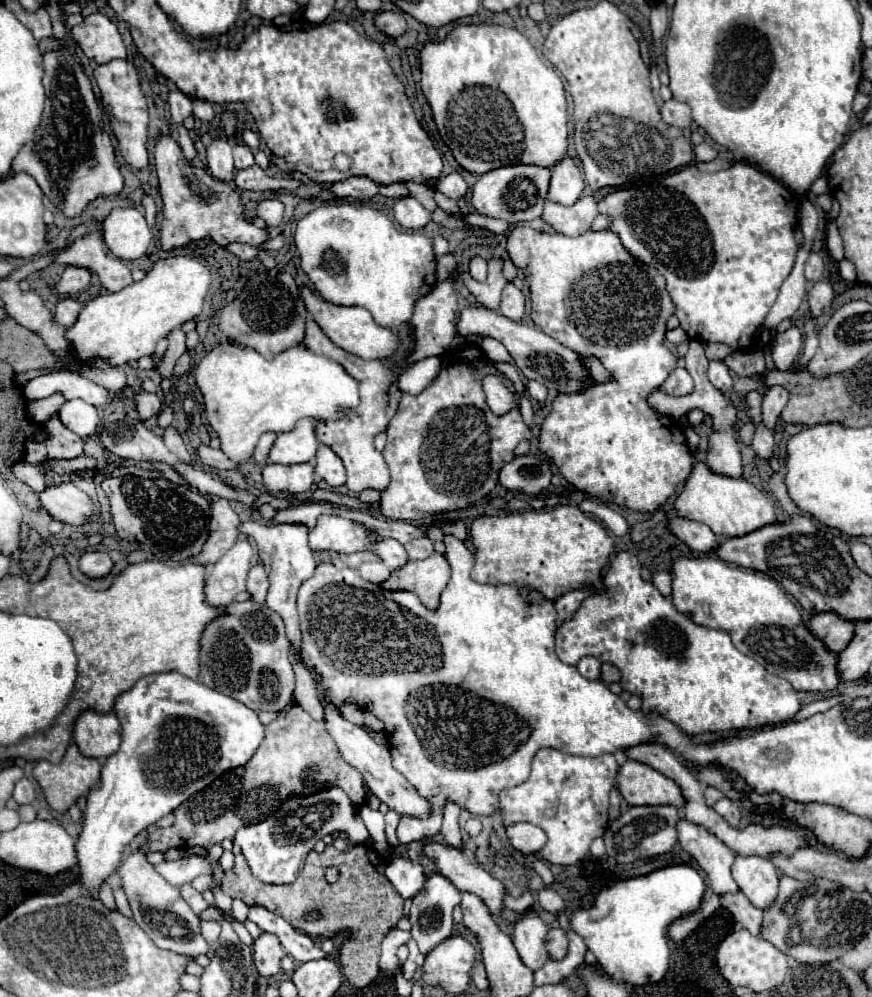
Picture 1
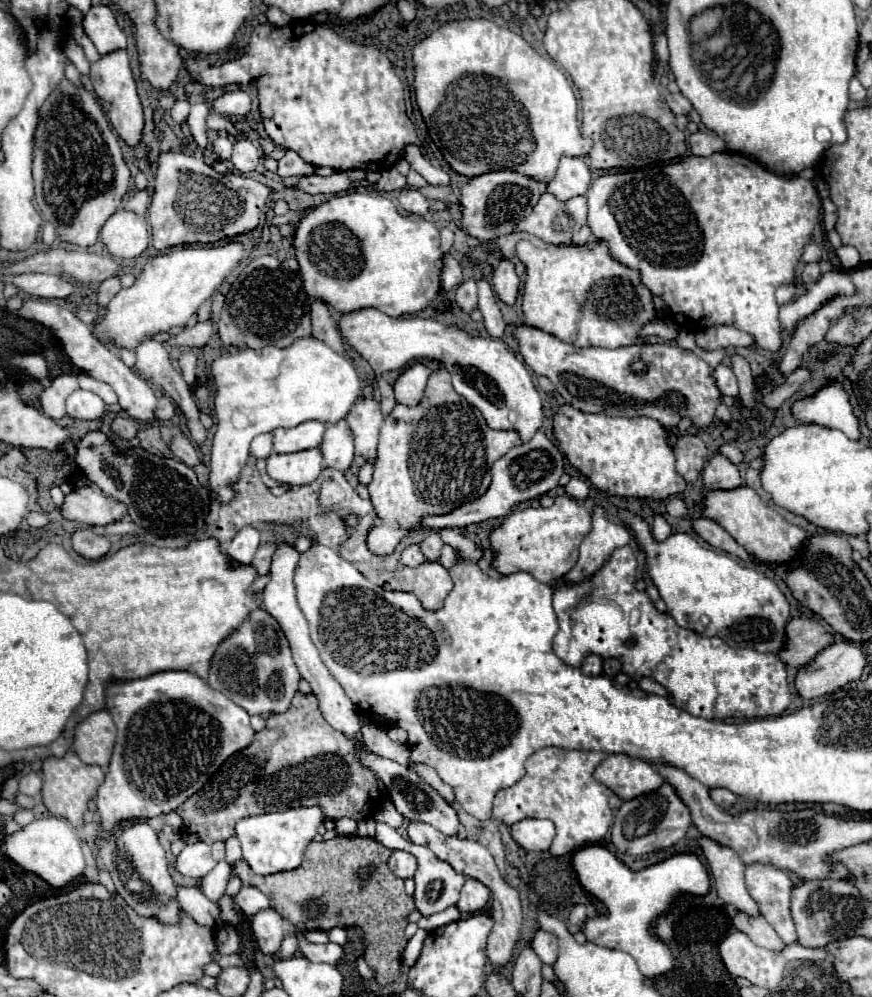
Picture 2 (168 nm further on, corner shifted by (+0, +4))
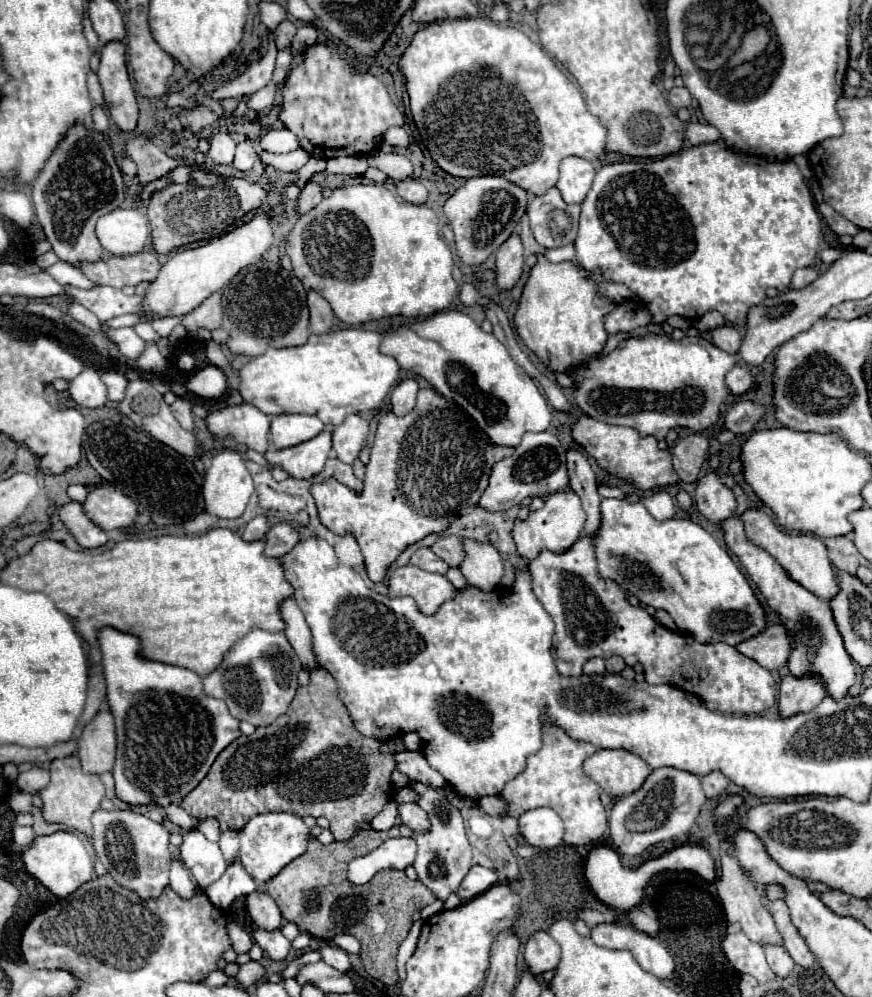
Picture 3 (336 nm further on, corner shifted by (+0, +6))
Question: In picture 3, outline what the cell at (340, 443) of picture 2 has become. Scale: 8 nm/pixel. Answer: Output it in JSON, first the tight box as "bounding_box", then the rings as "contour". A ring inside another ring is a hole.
{"bounding_box":[332,414,368,464],"contour":[[[358,414],[346,416],[338,428],[332,428],[332,450],[334,456],[346,464],[352,464],[358,458],[362,442],[368,434],[368,422]]]}

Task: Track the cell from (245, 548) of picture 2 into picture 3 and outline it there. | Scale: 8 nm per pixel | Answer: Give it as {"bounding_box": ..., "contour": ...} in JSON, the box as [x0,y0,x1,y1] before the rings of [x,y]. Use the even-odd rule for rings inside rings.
{"bounding_box":[242,516,268,542],"contour":[[[256,516],[254,520],[250,520],[242,532],[242,540],[246,542],[256,542],[262,540],[266,534],[268,526],[266,526],[266,516]]]}

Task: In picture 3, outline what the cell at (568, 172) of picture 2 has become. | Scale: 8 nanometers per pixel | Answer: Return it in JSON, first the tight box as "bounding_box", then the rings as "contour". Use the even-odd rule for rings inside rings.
{"bounding_box":[556,156,594,204],"contour":[[[568,156],[562,160],[560,164],[560,178],[556,182],[556,188],[560,190],[562,198],[566,200],[566,204],[580,204],[594,180],[594,166],[592,162],[584,160],[584,158],[574,158]]]}

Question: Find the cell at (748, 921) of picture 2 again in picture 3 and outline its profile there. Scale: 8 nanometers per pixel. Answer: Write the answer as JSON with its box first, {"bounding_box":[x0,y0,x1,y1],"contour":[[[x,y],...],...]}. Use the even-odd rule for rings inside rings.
{"bounding_box":[762,944,794,978],"contour":[[[762,944],[762,948],[764,948],[766,960],[768,960],[770,968],[774,970],[774,974],[780,976],[780,978],[788,976],[790,970],[792,970],[792,966],[794,966],[794,960],[790,958],[790,954],[782,946],[778,946],[778,944],[774,944],[774,946]]]}

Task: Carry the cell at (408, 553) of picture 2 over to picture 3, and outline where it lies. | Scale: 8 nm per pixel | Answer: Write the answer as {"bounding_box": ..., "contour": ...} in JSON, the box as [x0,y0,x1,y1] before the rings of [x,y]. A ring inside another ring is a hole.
{"bounding_box":[410,548,448,574],"contour":[[[420,548],[412,554],[410,564],[428,570],[428,572],[438,572],[438,574],[446,574],[448,564],[444,560],[440,560],[438,556],[434,556],[434,552],[430,552],[430,548]]]}

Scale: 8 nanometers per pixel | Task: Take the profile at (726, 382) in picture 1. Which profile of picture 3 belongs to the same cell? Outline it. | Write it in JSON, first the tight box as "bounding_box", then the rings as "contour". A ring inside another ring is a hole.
{"bounding_box":[726,366,752,394],"contour":[[[734,366],[728,374],[726,374],[726,386],[730,388],[732,394],[742,394],[752,386],[752,376],[748,366]]]}

